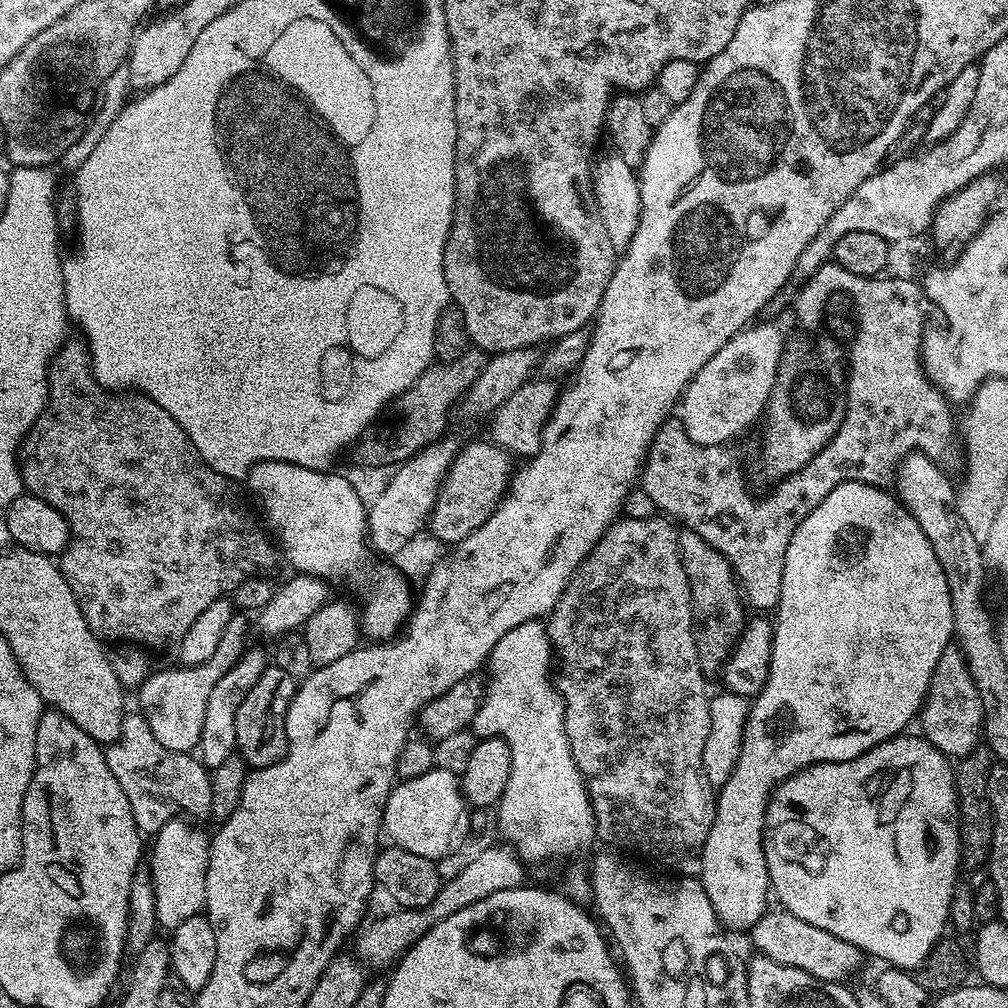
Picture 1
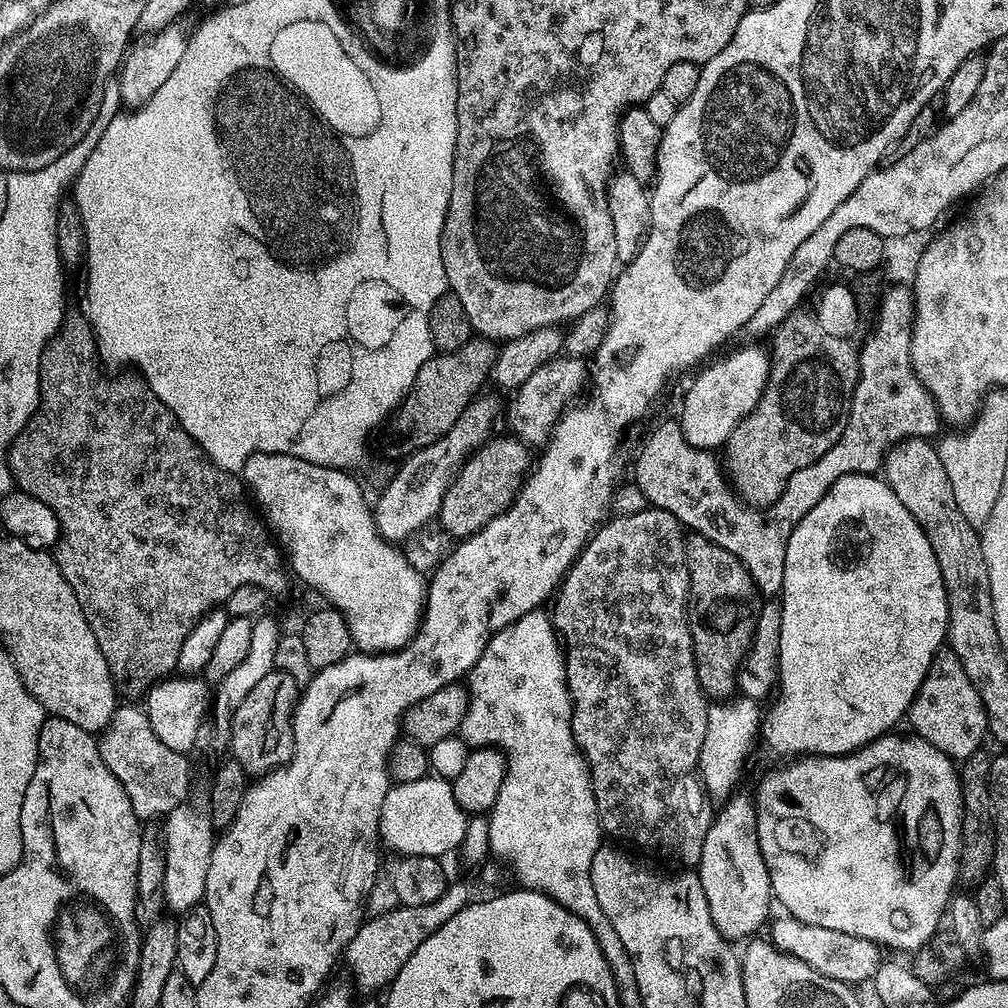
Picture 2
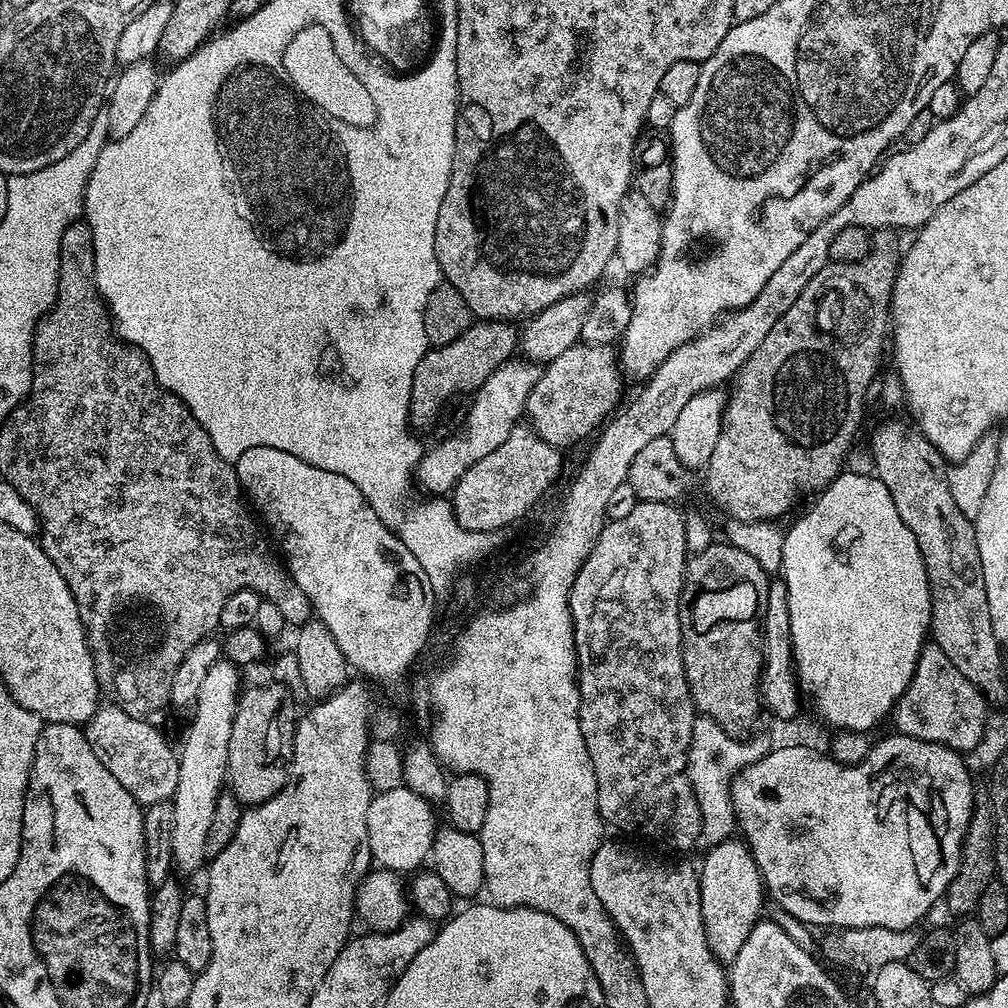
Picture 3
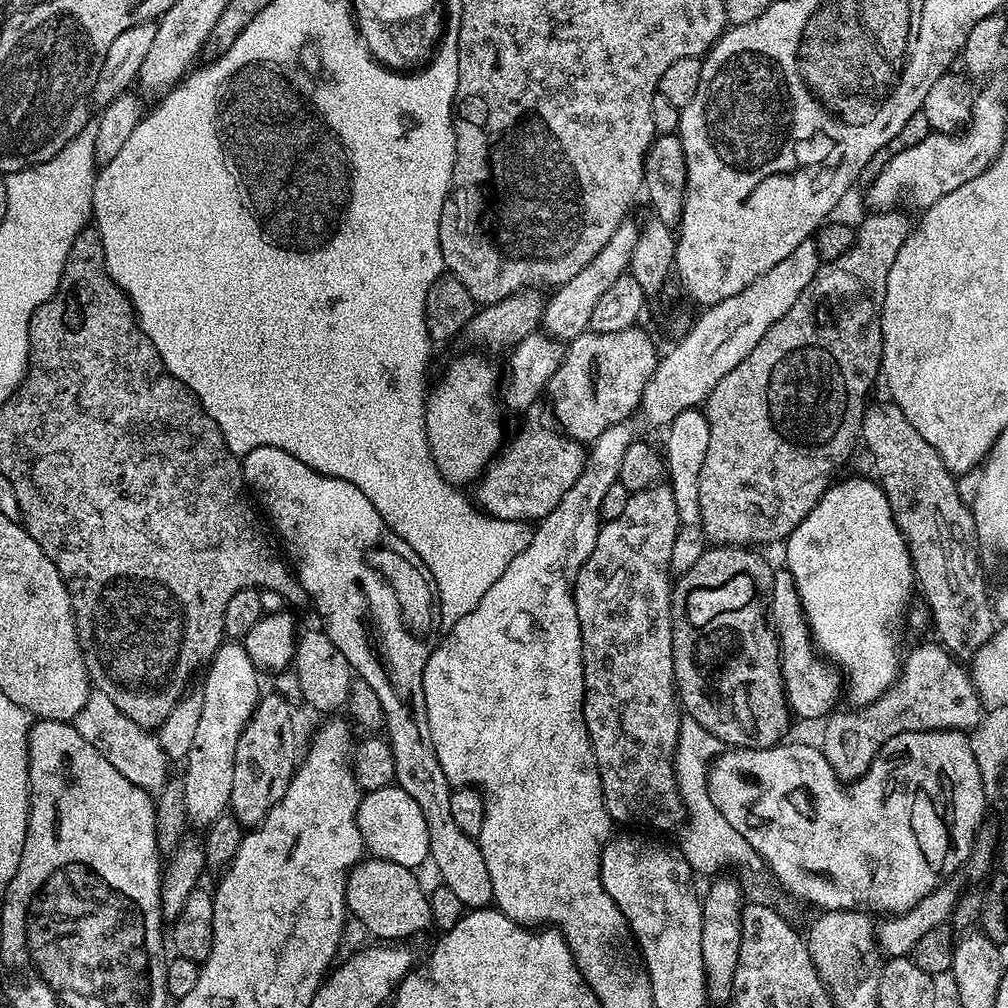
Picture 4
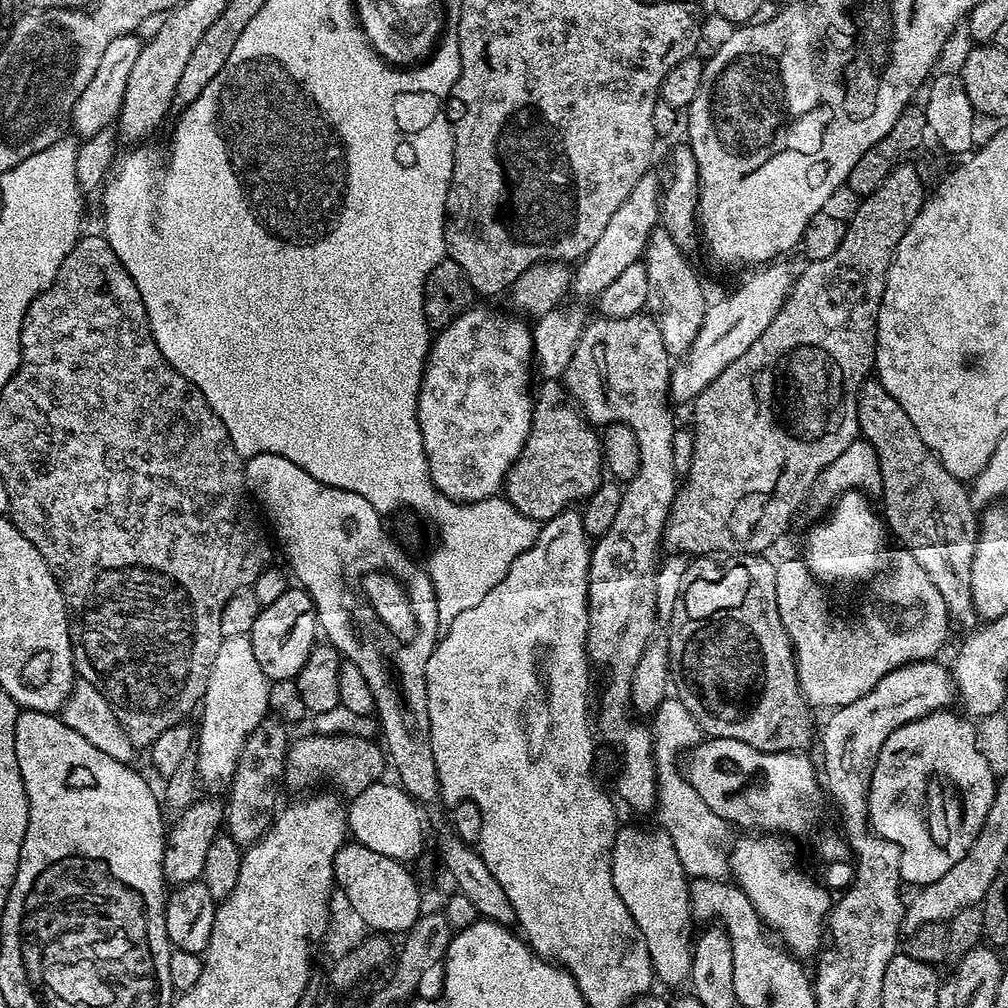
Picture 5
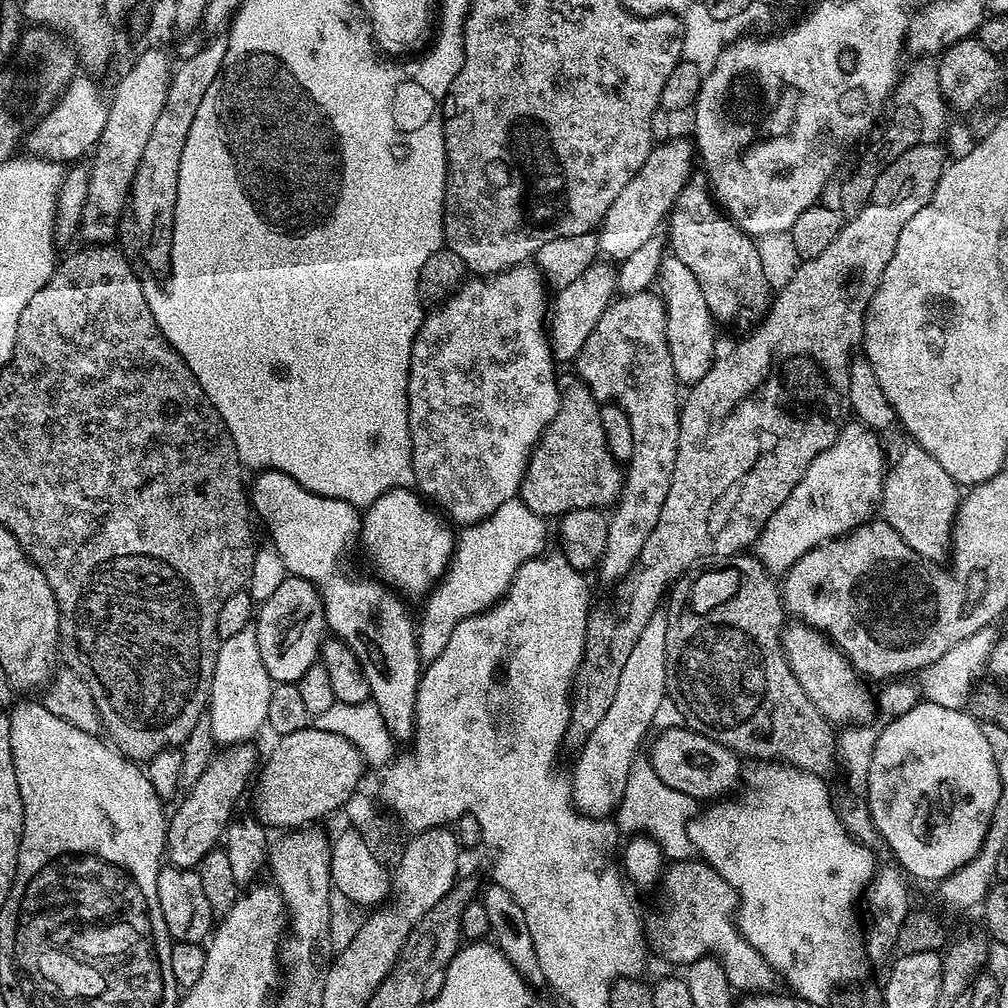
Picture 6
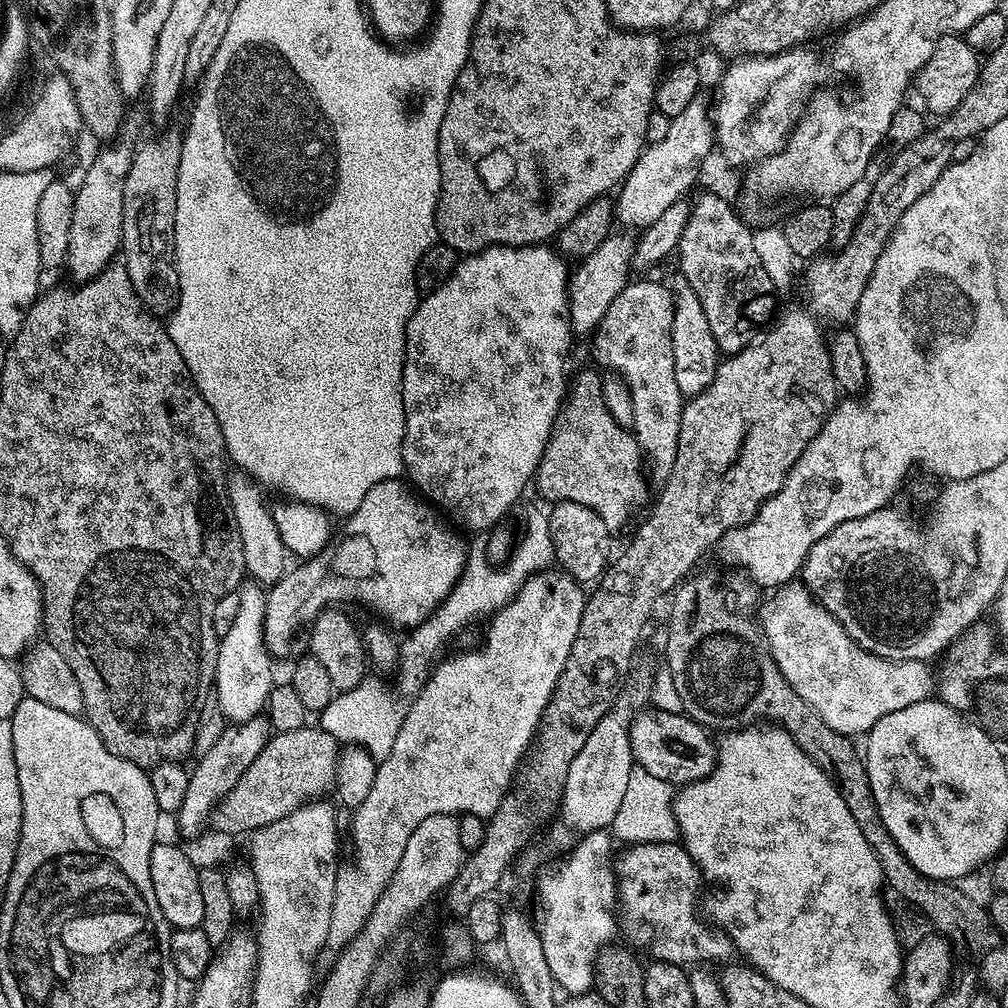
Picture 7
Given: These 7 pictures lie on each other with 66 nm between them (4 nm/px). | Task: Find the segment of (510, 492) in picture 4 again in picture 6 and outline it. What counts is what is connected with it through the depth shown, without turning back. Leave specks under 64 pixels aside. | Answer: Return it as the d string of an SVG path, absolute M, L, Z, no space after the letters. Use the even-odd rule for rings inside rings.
M575 374L561 375L560 405L558 414L544 428L540 440L532 449L532 457L528 460L528 468L524 471L524 477L520 482L518 499L534 514L545 518L559 518L564 513L575 508L599 508L615 505L622 487L622 468L614 457L608 453L606 446L606 434L602 430L602 418L600 417L601 405L592 397L587 384Z

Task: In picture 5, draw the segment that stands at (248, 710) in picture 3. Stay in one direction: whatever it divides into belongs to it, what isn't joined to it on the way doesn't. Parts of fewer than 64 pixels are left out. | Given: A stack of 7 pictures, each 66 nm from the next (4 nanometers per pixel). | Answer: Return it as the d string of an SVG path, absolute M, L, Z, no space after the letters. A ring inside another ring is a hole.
M265 718L248 736L242 746L236 769L232 775L232 783L227 785L228 800L224 809L226 835L234 838L241 846L257 844L272 825L274 813L277 811L276 799L280 796L280 788L284 784L284 759L288 757L290 735L285 725L276 718Z

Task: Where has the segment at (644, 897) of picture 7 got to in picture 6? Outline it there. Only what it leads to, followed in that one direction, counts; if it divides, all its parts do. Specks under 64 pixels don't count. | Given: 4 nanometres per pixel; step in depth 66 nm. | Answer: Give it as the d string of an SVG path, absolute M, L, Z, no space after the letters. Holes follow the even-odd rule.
M689 858L687 860L677 860L669 863L662 873L662 885L664 884L664 896L668 899L668 905L664 908L664 913L652 924L652 929L648 928L646 940L651 951L656 952L664 960L669 960L672 964L687 966L693 964L698 958L709 954L715 956L723 968L726 970L726 978L733 989L739 990L742 994L755 994L766 992L773 987L772 983L777 983L778 977L773 972L772 967L750 946L750 942L744 940L740 933L740 927L736 925L735 914L738 907L738 897L736 888L722 878L715 870L705 864L699 858Z

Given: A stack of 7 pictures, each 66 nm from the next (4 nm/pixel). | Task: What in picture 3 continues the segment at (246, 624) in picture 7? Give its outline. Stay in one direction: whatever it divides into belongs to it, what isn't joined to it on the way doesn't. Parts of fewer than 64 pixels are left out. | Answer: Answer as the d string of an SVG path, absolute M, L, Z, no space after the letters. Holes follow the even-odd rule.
M227 658L214 662L198 691L192 725L184 745L179 745L180 777L171 802L174 806L173 858L175 867L184 872L196 872L206 864L206 834L210 834L210 821L214 819L214 806L228 779L230 730L234 726L236 708L240 703L241 669Z

